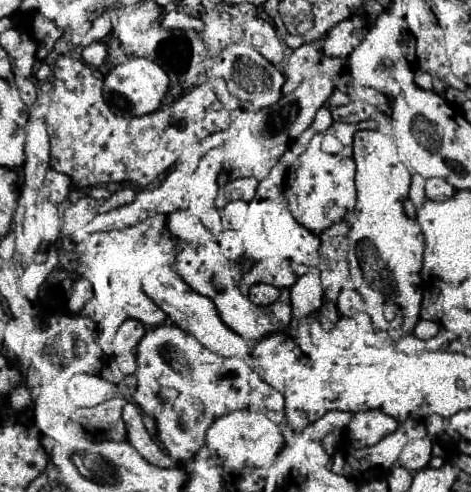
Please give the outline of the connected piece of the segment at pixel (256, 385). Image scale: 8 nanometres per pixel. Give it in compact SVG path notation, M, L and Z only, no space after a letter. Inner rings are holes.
M157 325L153 329L149 329L145 333L145 337L139 341L137 345L137 391L133 395L135 405L151 415L155 419L155 429L157 429L157 437L161 439L161 443L165 445L167 453L171 455L171 459L175 463L185 463L191 461L197 451L203 447L205 443L205 431L211 427L211 423L219 417L225 415L229 411L241 411L241 409L253 409L253 411L261 411L265 413L271 421L275 421L277 425L285 423L285 411L283 411L283 395L273 389L271 385L267 385L243 359L239 357L221 357L209 349L205 349L191 333L175 327L175 325ZM163 387L173 387L179 391L179 397L175 399L175 403L167 403L161 397L161 389Z

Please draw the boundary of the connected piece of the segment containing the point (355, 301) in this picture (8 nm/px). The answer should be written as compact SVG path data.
M343 289L341 295L339 295L339 301L337 301L337 307L339 307L339 311L341 311L343 315L353 317L353 315L357 315L359 311L363 311L363 299L361 299L361 295L359 295L357 291L347 291L347 289Z

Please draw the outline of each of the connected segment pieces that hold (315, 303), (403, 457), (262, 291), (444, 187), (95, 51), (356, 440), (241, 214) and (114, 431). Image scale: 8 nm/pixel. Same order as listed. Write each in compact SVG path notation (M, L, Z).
M309 271L299 275L297 283L291 287L291 309L297 319L305 319L309 313L321 307L321 277L319 271Z
M429 437L411 439L403 447L397 463L403 465L403 467L407 467L409 471L419 471L419 469L423 469L423 467L429 465L431 457L433 457L433 441Z
M257 283L251 287L251 293L249 293L249 299L255 303L255 305L271 305L279 299L279 289L273 287L273 285L267 285L267 283Z
M437 177L427 179L425 189L427 189L427 199L431 201L445 201L455 193L455 189L445 179L437 179Z
M95 41L83 49L83 61L95 67L99 67L105 61L105 55L107 55L107 45L103 41Z
M361 411L355 413L351 423L347 425L347 435L351 441L351 447L363 449L369 445L375 445L379 439L383 439L387 433L393 433L399 427L399 421L389 417L383 411Z
M229 201L225 207L219 209L219 215L225 229L239 229L247 215L247 201Z
M113 397L93 409L87 409L83 415L83 427L85 429L101 429L103 433L107 433L109 439L125 441L127 431L121 421L123 405L125 405L123 397Z

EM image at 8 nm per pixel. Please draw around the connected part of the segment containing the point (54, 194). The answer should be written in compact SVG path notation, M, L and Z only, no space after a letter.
M55 169L47 171L47 177L45 177L45 195L47 195L47 199L51 199L53 203L61 203L63 199L67 199L69 187L71 187L71 181L69 181L67 175L63 175Z

